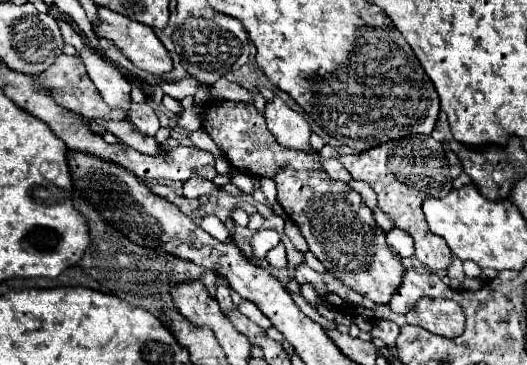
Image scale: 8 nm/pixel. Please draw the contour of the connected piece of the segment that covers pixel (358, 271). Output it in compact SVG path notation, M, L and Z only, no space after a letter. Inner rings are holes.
M275 148L269 162L277 168L273 180L277 184L277 198L285 214L301 228L309 250L337 280L343 280L351 290L369 298L375 304L389 304L405 276L401 258L387 244L385 232L375 222L373 212L363 204L361 196L347 184L327 176L319 160L287 148ZM329 204L331 208L319 208Z

